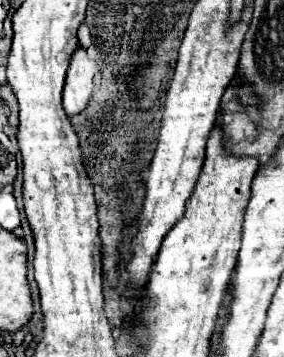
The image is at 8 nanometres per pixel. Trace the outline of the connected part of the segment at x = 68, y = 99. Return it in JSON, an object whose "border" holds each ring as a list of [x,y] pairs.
{"border":[[[82,47],[76,49],[70,61],[70,69],[64,85],[64,111],[68,117],[78,115],[86,109],[88,99],[94,91],[94,75],[98,73],[98,65],[88,59]]]}

